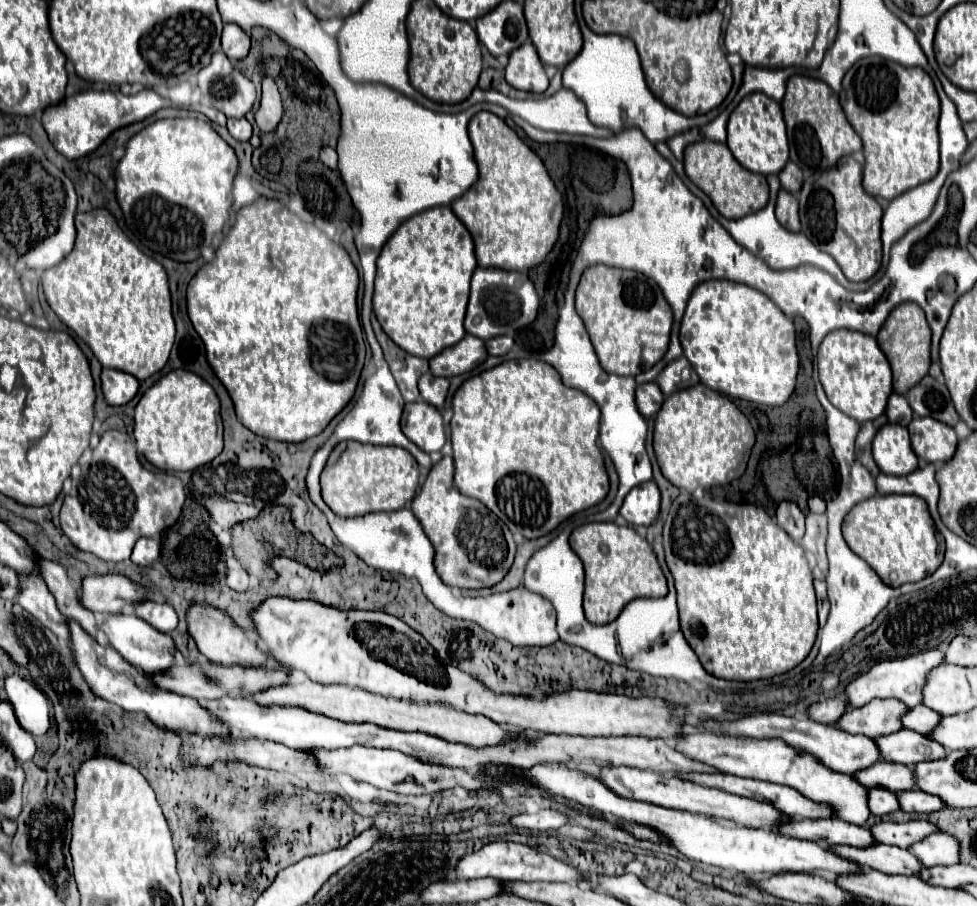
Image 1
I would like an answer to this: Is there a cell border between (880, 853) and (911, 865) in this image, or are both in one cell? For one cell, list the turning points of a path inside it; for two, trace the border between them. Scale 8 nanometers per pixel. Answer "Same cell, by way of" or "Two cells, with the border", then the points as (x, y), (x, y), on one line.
Same cell, by way of (901, 856)

